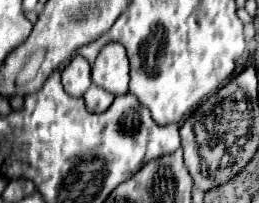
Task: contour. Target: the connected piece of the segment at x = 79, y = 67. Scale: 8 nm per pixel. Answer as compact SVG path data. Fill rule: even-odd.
M73 56L71 62L63 68L61 76L63 76L65 92L73 98L81 98L91 86L91 66L85 58Z

